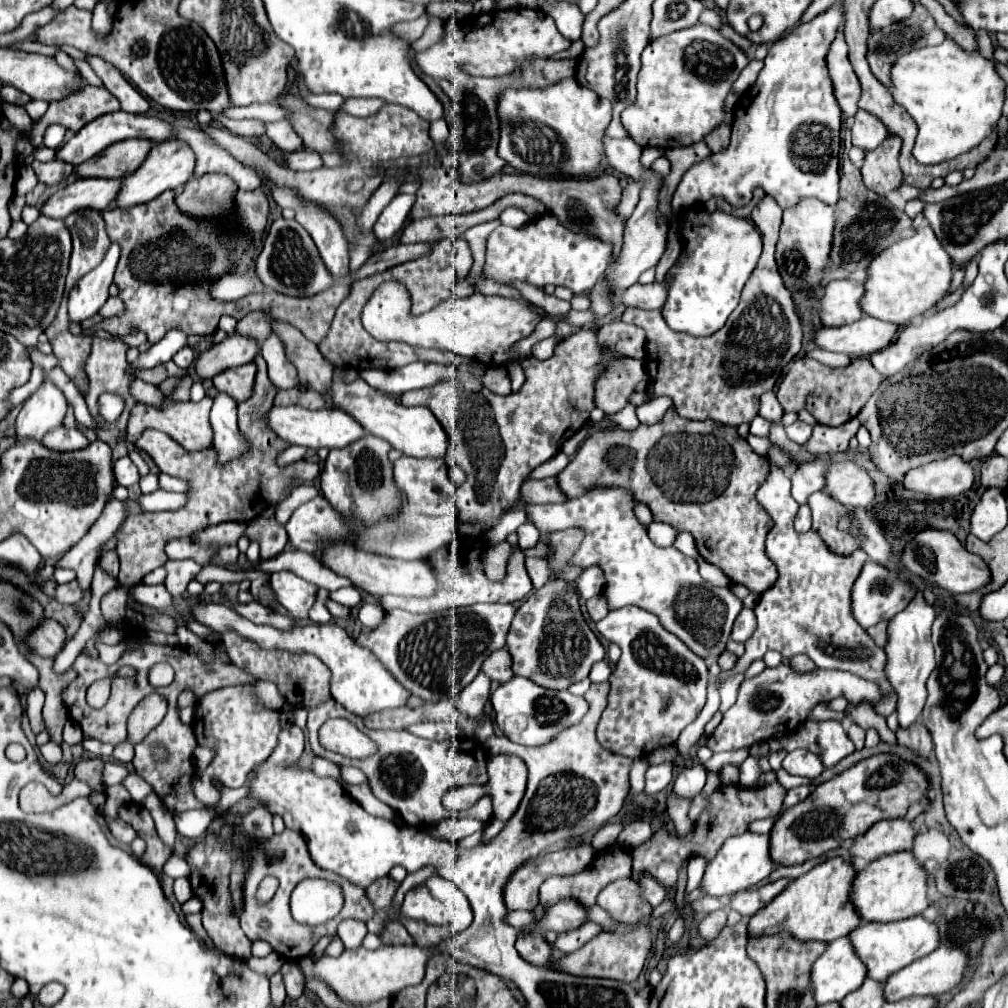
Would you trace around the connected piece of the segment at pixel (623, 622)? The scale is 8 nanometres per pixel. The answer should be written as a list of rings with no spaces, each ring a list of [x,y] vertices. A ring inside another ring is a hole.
[[[636,605],[612,609],[596,623],[596,629],[622,649],[622,657],[610,675],[608,705],[596,731],[600,745],[626,757],[644,757],[658,747],[674,745],[680,731],[698,717],[706,703],[710,675],[704,659],[666,631],[658,617]],[[664,659],[676,659],[676,667]]]

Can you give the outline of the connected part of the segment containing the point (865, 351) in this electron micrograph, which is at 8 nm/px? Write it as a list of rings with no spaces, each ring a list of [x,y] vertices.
[[[862,317],[852,325],[824,327],[816,333],[816,345],[826,351],[846,353],[850,357],[870,357],[886,345],[894,343],[898,325],[878,321],[874,317]]]

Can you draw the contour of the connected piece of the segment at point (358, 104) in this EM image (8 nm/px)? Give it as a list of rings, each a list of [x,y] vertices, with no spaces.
[[[346,99],[342,111],[346,113],[354,113],[358,117],[366,117],[372,115],[376,111],[380,111],[380,107],[386,107],[388,103],[382,99]]]

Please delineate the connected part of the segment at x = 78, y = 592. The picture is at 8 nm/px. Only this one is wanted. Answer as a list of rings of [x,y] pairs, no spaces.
[[[78,581],[58,585],[56,587],[56,597],[64,605],[80,605],[80,601],[84,599],[84,589],[78,585]]]

